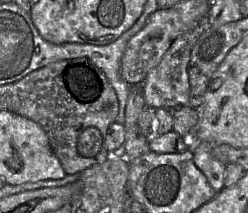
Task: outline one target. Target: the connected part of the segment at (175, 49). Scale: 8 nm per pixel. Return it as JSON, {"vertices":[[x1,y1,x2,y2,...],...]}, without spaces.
{"vertices":[[208,19,180,35,171,44,160,62,148,72,143,81,143,98,147,107,174,109,180,106,190,106,188,63,196,40,207,26,209,26]]}

